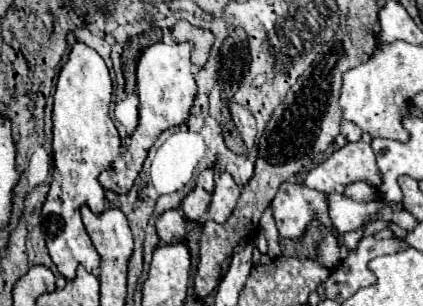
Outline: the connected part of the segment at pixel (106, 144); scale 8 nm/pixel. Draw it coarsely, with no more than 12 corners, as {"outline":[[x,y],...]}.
{"outline":[[74,42],[53,98],[42,232],[58,272],[100,256],[80,206],[106,210],[100,172],[122,154],[112,80]]}

